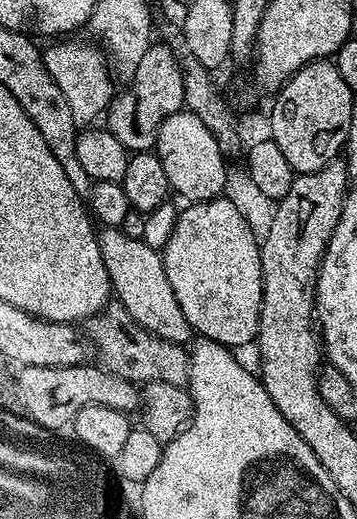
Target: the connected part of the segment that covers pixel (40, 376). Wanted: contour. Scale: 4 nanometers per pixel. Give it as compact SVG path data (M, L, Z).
M97 363L71 367L27 365L16 374L16 379L17 394L21 396L20 408L27 414L28 420L54 431L61 431L64 425L65 428L72 426L75 415L88 405L115 407L122 411L136 410L139 405L138 386L127 379L111 375Z

